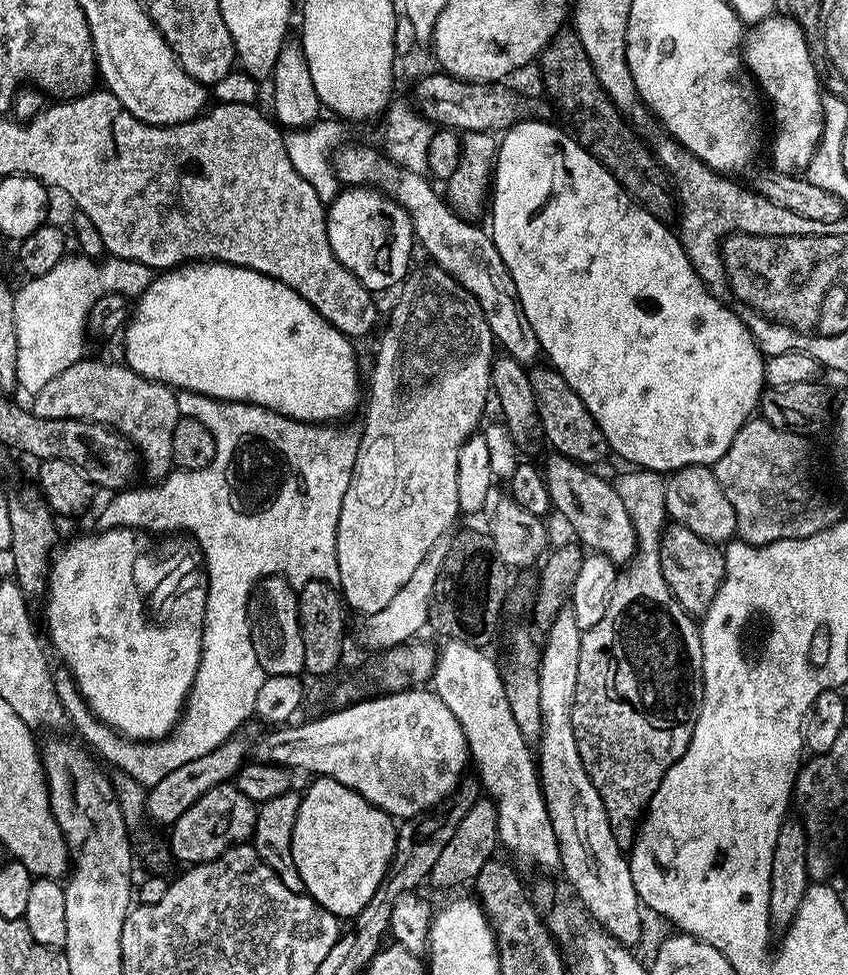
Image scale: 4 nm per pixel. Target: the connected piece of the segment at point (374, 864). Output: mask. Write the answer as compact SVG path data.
M329 776L313 781L300 796L290 845L292 864L304 883L303 891L316 903L335 916L355 918L374 898L374 890L388 873L398 828L387 812L342 786L342 782L334 782Z

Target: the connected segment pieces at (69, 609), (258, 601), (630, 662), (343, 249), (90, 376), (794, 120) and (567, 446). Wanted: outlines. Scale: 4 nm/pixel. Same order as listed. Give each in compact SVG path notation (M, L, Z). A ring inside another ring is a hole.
M106 528L96 530L93 536L80 536L72 540L64 549L52 557L48 570L48 586L44 604L44 620L48 623L48 636L52 639L51 651L60 655L59 659L74 674L82 698L90 710L102 722L109 724L114 731L121 732L125 738L151 742L163 740L172 735L180 722L188 695L200 669L202 642L204 641L204 619L206 618L206 598L208 597L208 573L204 567L204 552L199 544L187 534L168 534L161 538L150 532L141 532L139 528Z
M268 576L252 589L248 600L248 620L252 624L252 641L258 662L269 676L300 676L304 672L304 647L300 633L300 601L298 592L283 576Z
M633 467L632 472L624 472L614 480L618 498L622 498L622 506L626 506L626 514L630 514L630 522L634 526L636 535L636 552L630 563L617 575L614 594L610 598L610 606L606 606L606 614L598 626L582 635L582 658L578 658L578 688L574 690L574 706L572 707L572 725L574 726L574 742L578 742L578 754L582 758L582 766L586 774L594 782L598 794L602 798L602 806L608 815L608 821L612 827L614 838L621 850L631 849L636 842L638 821L643 817L648 803L654 798L662 778L686 754L686 746L694 734L694 726L698 722L698 710L702 698L702 642L700 641L700 629L697 621L674 598L666 578L662 574L662 562L660 561L660 539L664 533L670 517L666 510L666 483L665 477L658 472L651 472L648 468Z
M348 186L327 205L326 211L328 213L330 246L334 250L338 262L342 262L342 266L346 266L346 270L354 273L373 294L403 285L410 271L410 265L413 263L411 260L414 237L412 235L412 219L409 218L401 204L396 204L395 201L372 186Z
M82 358L74 366L62 370L58 378L50 378L50 382L31 397L30 411L38 418L88 420L113 428L138 449L143 475L145 472L152 482L163 481L174 468L174 426L182 419L177 393L167 384L139 376L123 363L103 364L100 360L88 359Z
M773 14L767 16L762 22L751 25L747 29L742 40L742 55L744 67L754 77L759 91L768 95L772 103L772 120L776 123L776 133L772 136L772 164L777 173L794 176L803 173L808 167L810 158L816 149L816 143L820 140L821 126L823 124L823 112L820 109L822 91L820 92L820 80L816 77L817 65L813 63L811 51L807 47L807 40L803 36L803 30L788 14ZM771 48L800 48L793 56L772 56Z
M536 366L529 371L530 386L534 390L534 398L538 402L540 425L544 431L544 440L552 443L553 453L565 456L585 466L596 466L599 460L610 456L610 449L598 422L586 410L582 398L568 385L566 378L551 366Z

